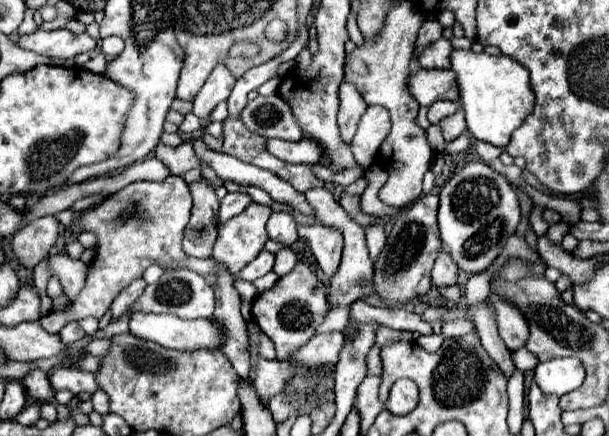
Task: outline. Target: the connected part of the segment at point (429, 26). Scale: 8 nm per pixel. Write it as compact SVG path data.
M434 19L434 21L424 21L422 27L420 27L420 31L418 31L418 39L416 39L418 51L420 51L422 47L426 47L428 43L440 39L440 37L442 37L442 31L444 31L444 27L442 27L436 19Z

